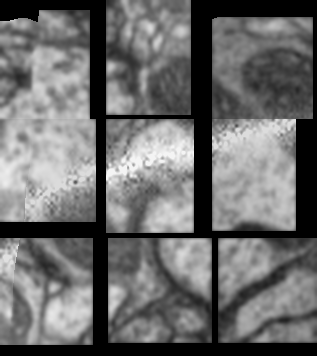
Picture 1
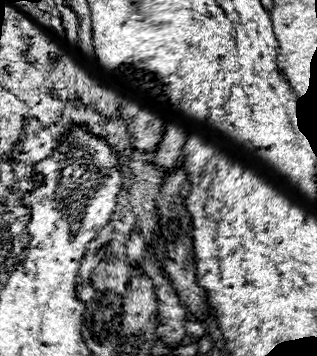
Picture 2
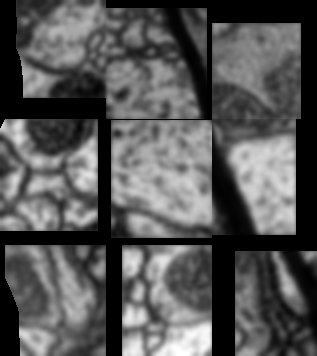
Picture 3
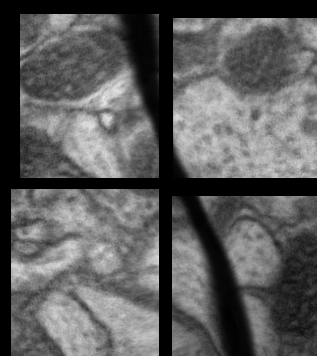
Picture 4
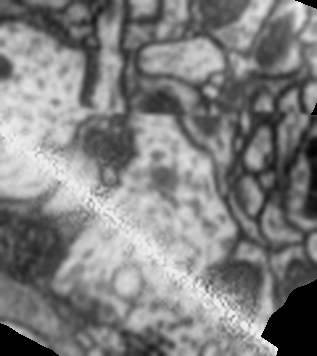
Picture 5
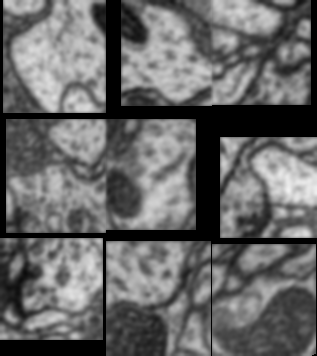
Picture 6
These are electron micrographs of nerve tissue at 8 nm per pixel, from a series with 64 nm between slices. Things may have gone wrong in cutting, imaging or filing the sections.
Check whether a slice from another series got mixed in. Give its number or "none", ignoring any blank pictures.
2

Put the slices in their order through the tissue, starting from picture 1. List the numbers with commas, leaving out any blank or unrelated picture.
1, 4, 3, 5, 6

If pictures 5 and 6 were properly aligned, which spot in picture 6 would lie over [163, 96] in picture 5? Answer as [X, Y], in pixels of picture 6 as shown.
[249, 190]

